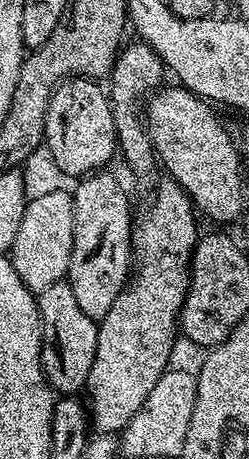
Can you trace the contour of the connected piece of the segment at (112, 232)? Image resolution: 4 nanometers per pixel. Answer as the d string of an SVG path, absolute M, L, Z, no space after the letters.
M95 172L83 177L73 187L74 215L76 228L72 236L72 260L68 281L80 309L95 320L100 320L112 312L112 304L116 304L116 296L120 296L126 288L126 283L132 274L132 210L130 202L122 191L122 186L113 178L110 172Z

